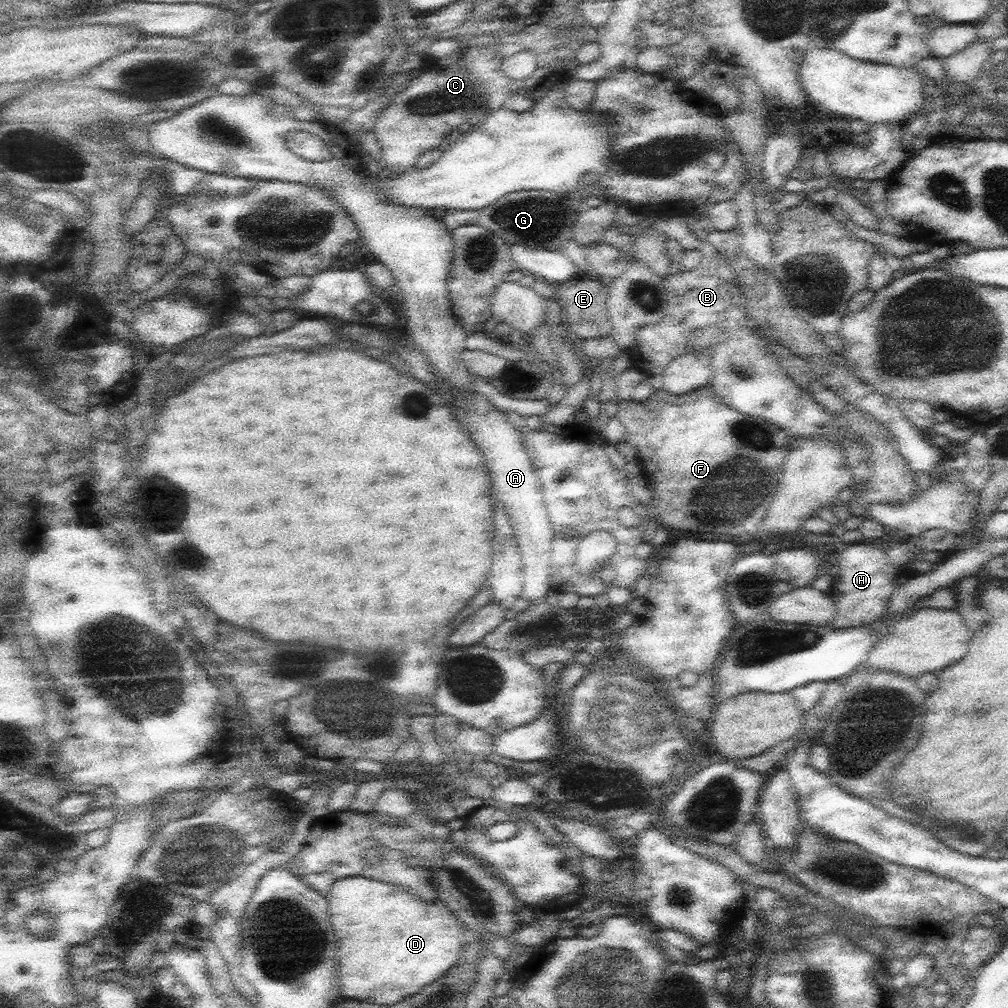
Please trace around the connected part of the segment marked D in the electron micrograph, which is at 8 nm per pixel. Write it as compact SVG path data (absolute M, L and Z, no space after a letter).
M351 876L332 884L325 897L328 898L331 923L340 948L340 998L382 1006L399 1003L444 976L458 962L468 944L464 940L466 925L458 921L444 902L438 898L425 900L411 892L408 886L395 886L366 876Z

